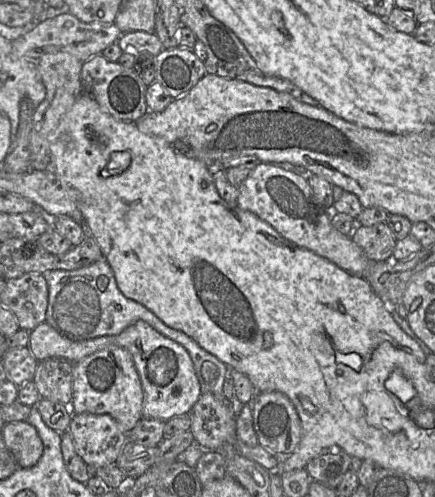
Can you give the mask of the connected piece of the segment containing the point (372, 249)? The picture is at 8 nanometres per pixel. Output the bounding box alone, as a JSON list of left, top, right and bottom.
[351,223,397,262]

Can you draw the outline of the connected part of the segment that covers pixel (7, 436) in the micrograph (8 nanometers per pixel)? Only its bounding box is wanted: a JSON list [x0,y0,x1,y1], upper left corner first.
[2,421,43,467]

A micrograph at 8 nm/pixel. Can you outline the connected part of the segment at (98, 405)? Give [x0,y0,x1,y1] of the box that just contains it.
[73,347,143,433]

